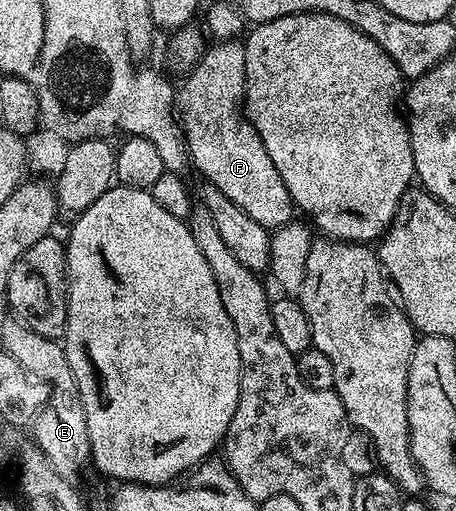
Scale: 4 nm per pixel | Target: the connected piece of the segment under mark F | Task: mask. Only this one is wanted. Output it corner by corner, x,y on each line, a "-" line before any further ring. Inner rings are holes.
241,39
220,40
203,51
198,63
189,69
190,77
180,84
180,131
186,141
186,150
190,153
193,171
203,176
206,184
216,186
224,198
236,202
252,222
260,222
267,230
283,228
295,219
294,200
288,194
288,186
284,186
284,178
280,178
280,170
268,158
268,150
264,150
264,142
260,142
249,119
244,115
246,106
246,46

